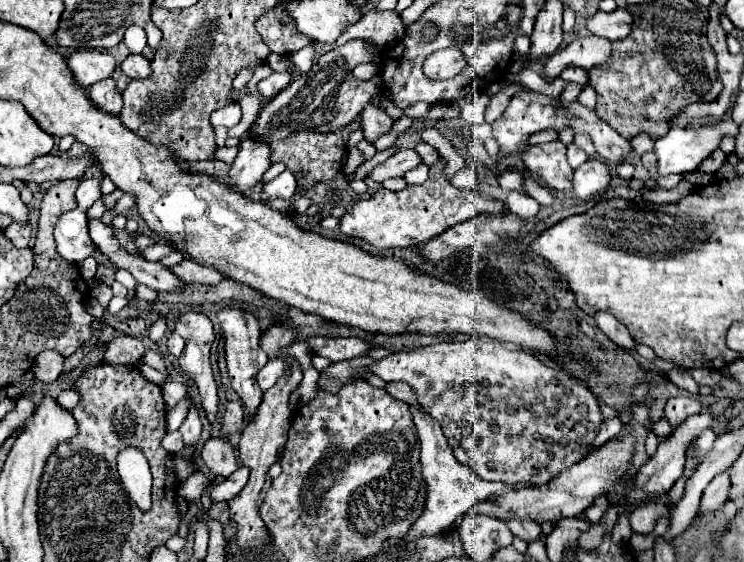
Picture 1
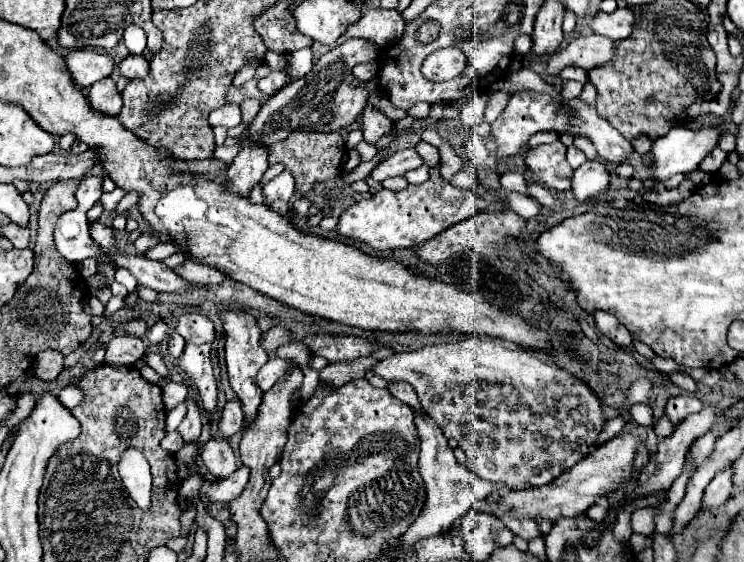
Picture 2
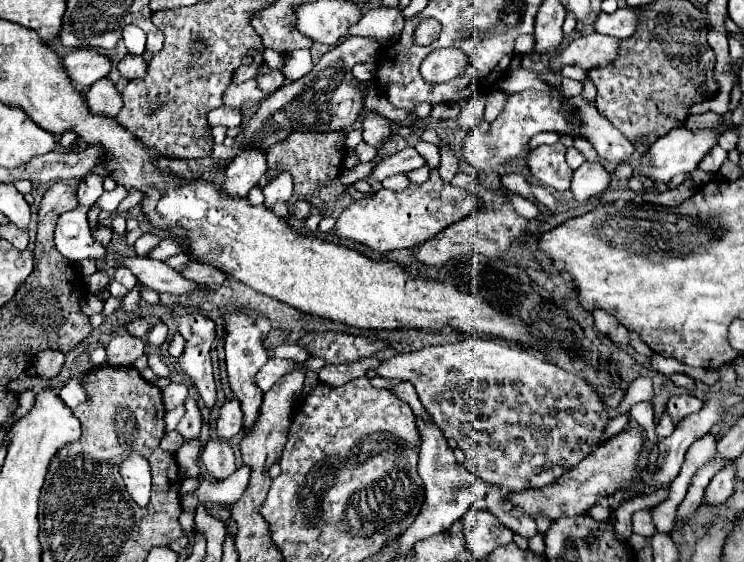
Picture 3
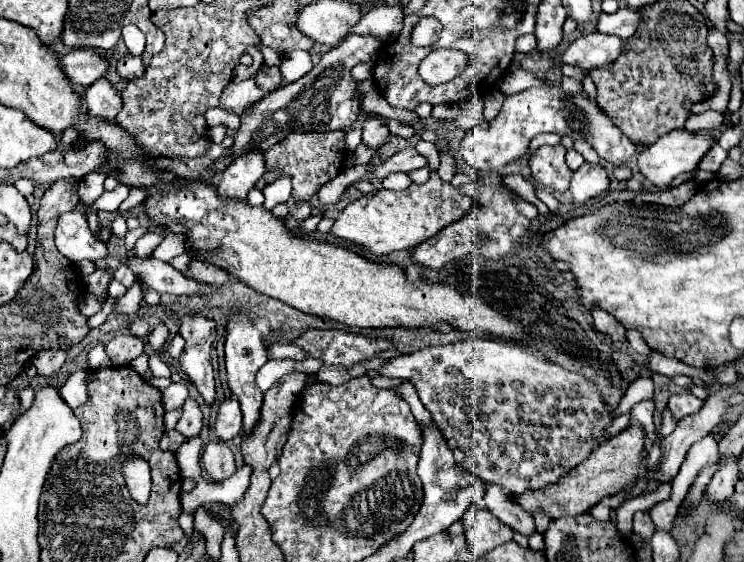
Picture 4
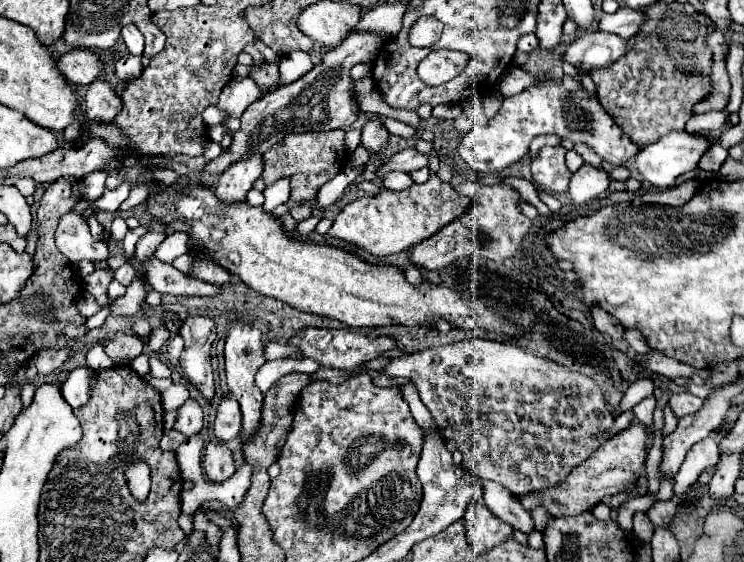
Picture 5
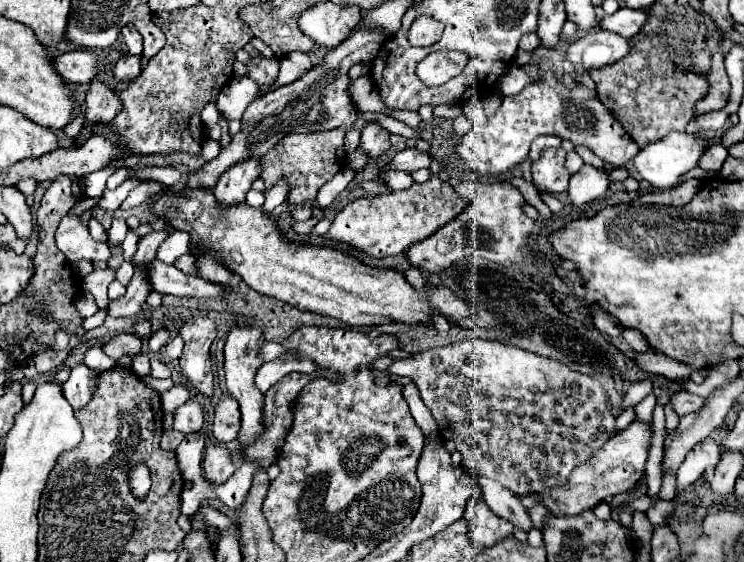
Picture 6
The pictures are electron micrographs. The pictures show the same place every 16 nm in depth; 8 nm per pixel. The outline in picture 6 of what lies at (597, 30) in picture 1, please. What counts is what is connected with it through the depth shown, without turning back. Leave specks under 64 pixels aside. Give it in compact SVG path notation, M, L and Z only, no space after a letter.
M620 8L616 14L604 14L600 20L600 28L608 32L616 32L624 38L632 38L636 32L640 32L644 20L646 20L644 10L632 10L632 8Z

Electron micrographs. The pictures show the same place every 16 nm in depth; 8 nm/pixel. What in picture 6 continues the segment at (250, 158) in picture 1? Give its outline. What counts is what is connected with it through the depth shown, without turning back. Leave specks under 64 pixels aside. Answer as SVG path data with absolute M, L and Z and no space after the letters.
M252 156L248 160L236 162L230 166L214 186L214 196L222 200L222 204L244 202L246 192L252 188L252 182L260 178L260 158Z

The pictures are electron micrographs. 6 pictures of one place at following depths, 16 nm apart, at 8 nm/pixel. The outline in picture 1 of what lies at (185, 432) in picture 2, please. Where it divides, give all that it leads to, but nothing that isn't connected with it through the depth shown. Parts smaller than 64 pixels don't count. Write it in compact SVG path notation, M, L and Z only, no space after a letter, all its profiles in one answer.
M192 406L190 412L188 412L188 418L180 426L180 432L184 436L184 444L186 446L196 446L200 442L200 428L202 428L202 422L200 422L198 410Z

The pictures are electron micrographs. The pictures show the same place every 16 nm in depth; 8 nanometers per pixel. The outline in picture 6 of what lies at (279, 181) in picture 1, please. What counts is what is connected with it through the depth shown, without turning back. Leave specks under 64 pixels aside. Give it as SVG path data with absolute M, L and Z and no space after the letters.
M280 180L276 182L272 188L266 188L264 190L264 196L266 196L266 202L264 202L264 210L266 212L272 212L278 204L284 204L288 200L288 192L290 192L290 186L286 180Z

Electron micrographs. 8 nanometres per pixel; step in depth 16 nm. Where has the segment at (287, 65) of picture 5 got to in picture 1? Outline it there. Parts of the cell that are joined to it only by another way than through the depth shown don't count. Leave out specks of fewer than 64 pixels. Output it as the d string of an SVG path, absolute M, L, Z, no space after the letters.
M312 40L312 44L308 44L306 48L302 48L300 52L290 56L290 60L296 64L296 70L300 74L308 72L312 68L312 64L314 64L314 44L316 44L316 40Z

